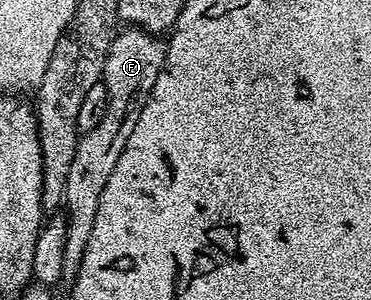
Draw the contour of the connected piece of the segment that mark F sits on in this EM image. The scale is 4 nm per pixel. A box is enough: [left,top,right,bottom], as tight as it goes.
[63,26,166,280]

